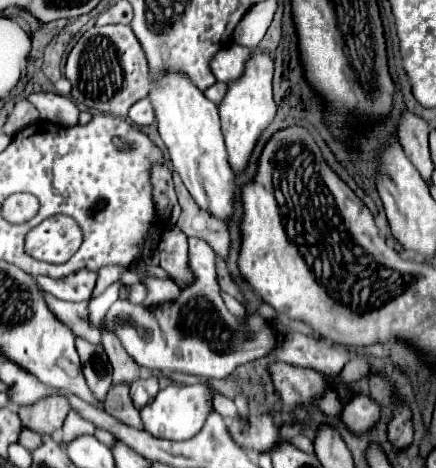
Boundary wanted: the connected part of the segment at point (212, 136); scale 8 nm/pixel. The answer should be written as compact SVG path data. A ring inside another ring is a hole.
M164 70L160 78L152 80L148 98L158 118L160 138L164 140L170 162L180 174L184 186L200 208L226 222L232 216L234 174L228 164L216 104L210 102L204 92L200 92L200 88L194 86L194 82L190 82L190 78L180 70Z

